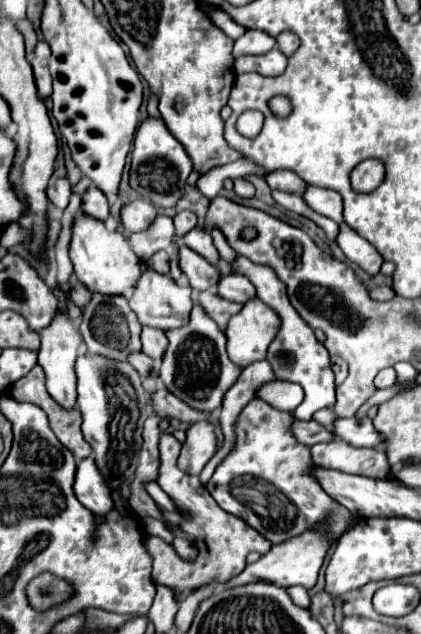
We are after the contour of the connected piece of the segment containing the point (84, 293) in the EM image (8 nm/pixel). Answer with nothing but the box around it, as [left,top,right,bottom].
[71,282,91,306]

